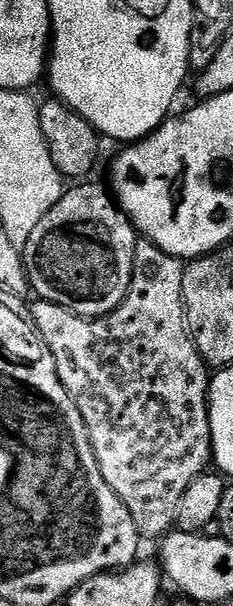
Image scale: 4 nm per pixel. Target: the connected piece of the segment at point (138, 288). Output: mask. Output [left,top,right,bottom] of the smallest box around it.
[30,240,212,539]

